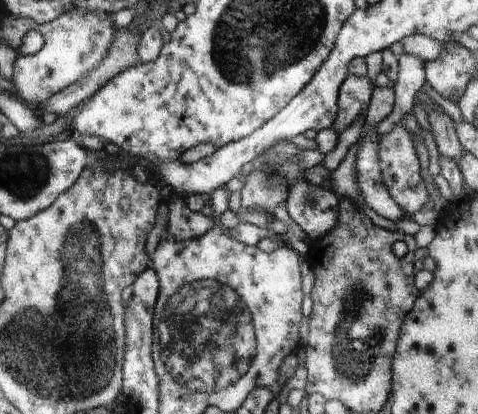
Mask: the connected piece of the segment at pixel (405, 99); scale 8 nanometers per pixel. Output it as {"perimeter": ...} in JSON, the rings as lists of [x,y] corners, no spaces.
{"perimeter":[[[402,54],[397,57],[399,65],[398,82],[395,84],[395,106],[390,115],[377,125],[380,138],[390,132],[397,124],[404,125],[406,117],[413,113],[415,98],[425,81],[425,64],[413,55]]]}

